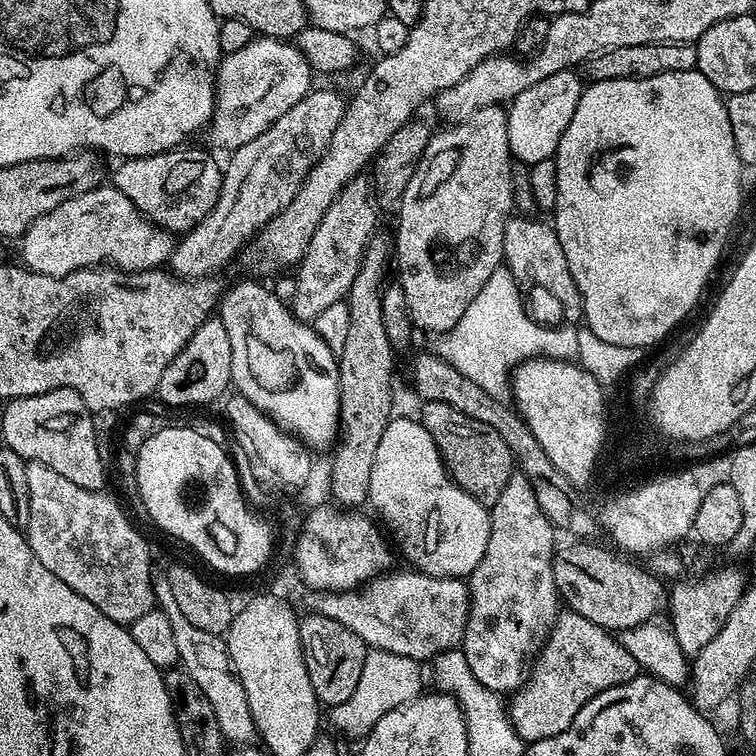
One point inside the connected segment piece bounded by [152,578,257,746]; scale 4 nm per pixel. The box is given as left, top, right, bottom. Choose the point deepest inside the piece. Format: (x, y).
(203, 655)

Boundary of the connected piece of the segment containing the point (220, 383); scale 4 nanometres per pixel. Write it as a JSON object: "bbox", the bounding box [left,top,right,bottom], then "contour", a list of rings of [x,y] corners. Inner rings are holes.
{"bbox":[158,318,232,404],"contour":[[[209,318],[202,326],[198,326],[198,330],[194,330],[190,342],[186,342],[170,366],[162,370],[158,396],[168,404],[208,404],[211,400],[219,401],[229,391],[232,383],[231,361],[230,338],[226,335],[226,326],[222,326],[218,318]]]}

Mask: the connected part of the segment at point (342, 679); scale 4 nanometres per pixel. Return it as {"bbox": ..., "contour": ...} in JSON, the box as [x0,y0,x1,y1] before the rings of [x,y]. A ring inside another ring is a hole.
{"bbox":[300,614,369,706],"contour":[[[315,614],[301,615],[300,641],[304,651],[306,670],[310,674],[310,686],[314,686],[314,694],[321,705],[331,706],[346,702],[354,689],[358,687],[358,678],[362,675],[362,665],[366,662],[369,647],[342,622],[334,622],[334,618]]]}

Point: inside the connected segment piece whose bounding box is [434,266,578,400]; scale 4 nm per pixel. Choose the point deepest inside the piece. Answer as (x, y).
(496, 334)

